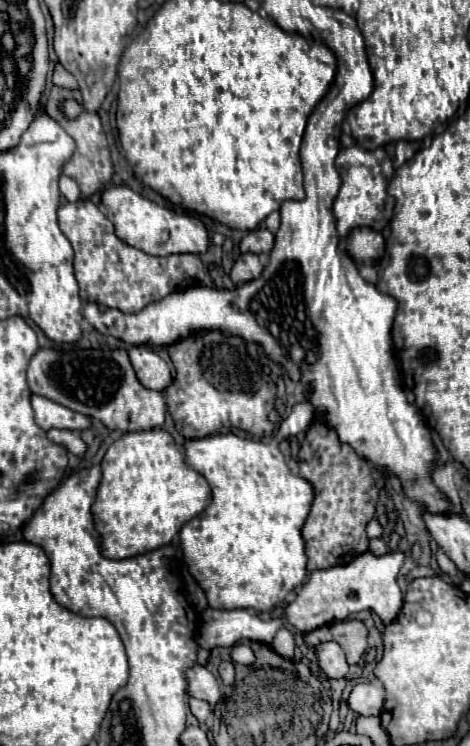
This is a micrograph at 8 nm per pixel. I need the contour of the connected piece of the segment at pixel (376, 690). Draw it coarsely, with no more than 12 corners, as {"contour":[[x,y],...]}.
{"contour":[[358,683],[348,705],[358,715],[378,717],[384,687]]}

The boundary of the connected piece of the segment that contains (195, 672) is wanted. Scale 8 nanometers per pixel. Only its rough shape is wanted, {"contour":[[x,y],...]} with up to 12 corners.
{"contour":[[190,667],[190,697],[218,703],[220,687],[206,667]]}

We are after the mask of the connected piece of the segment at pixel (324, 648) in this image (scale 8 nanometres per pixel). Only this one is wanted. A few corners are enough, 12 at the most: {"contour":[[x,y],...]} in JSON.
{"contour":[[328,641],[316,647],[320,669],[330,679],[348,673],[344,651]]}

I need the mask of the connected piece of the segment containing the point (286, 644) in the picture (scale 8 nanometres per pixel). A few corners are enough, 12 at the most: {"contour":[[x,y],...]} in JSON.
{"contour":[[282,627],[270,643],[282,657],[294,657],[294,635]]}

